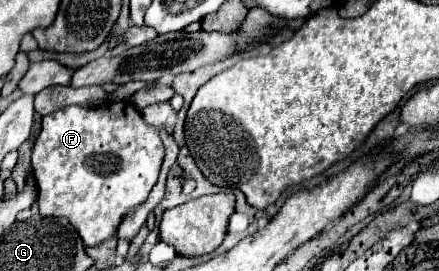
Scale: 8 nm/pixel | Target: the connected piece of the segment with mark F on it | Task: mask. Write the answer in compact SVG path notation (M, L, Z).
M109 101L99 107L69 105L43 117L41 133L33 147L31 167L37 181L37 203L43 217L65 217L77 229L87 247L97 247L115 237L119 223L147 201L157 183L163 163L163 143L159 133L145 125L139 111L129 101Z

